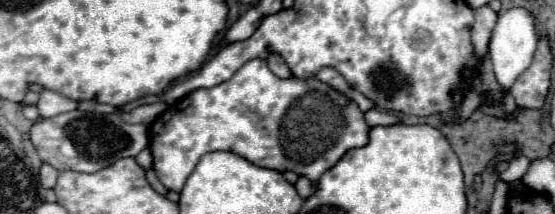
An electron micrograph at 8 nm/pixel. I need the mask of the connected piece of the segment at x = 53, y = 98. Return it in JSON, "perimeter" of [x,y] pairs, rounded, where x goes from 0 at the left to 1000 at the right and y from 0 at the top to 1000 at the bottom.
{"perimeter":[[[74,425],[67,509],[70,509],[70,547],[74,556],[88,556],[95,537],[106,537],[114,509],[135,509],[139,481],[128,463],[117,463],[114,444],[99,435],[99,425]]]}

